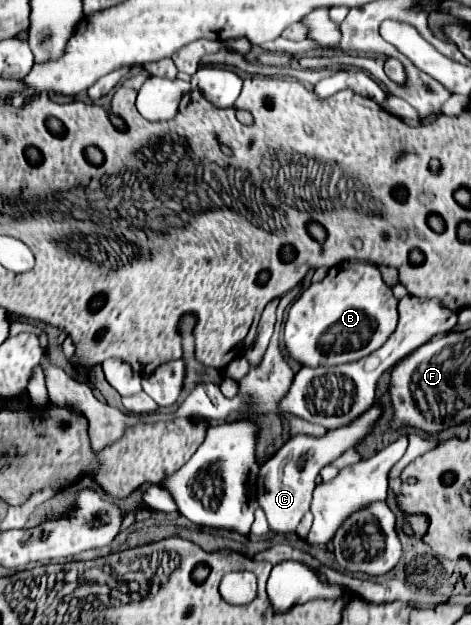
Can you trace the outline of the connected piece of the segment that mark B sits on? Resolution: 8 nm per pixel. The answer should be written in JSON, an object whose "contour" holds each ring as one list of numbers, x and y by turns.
{"contour":[[342,261,332,267,320,283,312,283,292,303,284,325,288,355,306,367,330,367,358,361,382,347,398,323,398,301,382,281,376,265,364,261]]}

